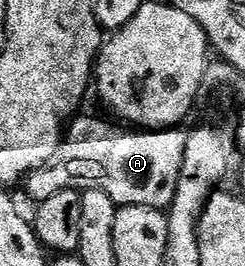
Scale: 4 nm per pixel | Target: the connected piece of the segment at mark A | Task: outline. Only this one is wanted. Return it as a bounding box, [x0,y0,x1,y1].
[25,118,188,211]

